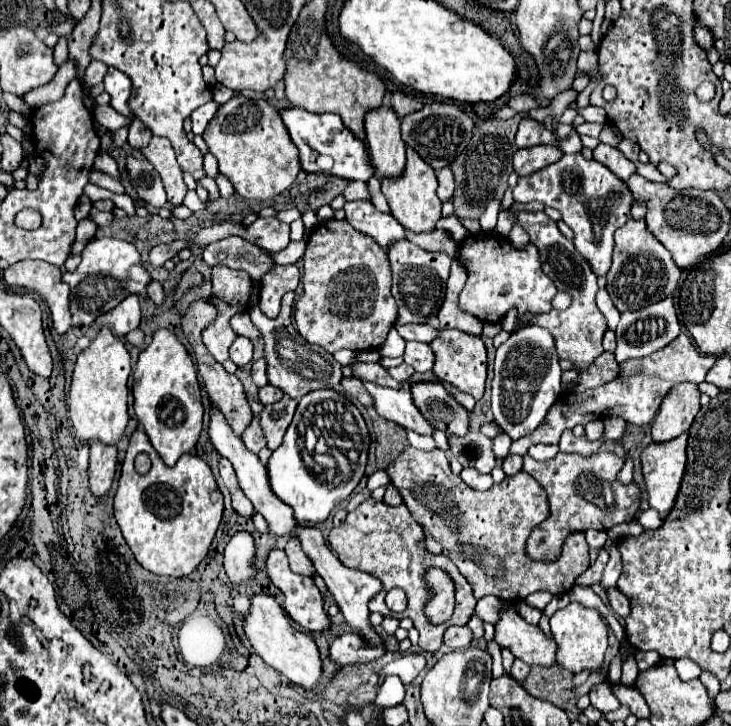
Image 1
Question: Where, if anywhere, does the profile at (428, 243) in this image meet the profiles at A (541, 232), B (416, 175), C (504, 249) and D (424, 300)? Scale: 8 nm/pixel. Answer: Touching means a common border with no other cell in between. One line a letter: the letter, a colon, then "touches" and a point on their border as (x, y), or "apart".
A: apart
B: touches (419, 232)
C: touches (457, 250)
D: touches (428, 250)

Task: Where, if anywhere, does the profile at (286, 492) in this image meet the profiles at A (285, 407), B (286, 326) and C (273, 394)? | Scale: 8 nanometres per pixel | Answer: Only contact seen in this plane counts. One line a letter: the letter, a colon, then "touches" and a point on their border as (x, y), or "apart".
A: touches (287, 427)
B: touches (318, 389)
C: apart

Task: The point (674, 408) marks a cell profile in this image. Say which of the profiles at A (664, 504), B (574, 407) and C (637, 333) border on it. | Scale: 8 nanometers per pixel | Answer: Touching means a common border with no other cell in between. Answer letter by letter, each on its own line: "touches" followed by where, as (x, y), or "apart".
A: touches (670, 439)
B: touches (668, 393)
C: apart

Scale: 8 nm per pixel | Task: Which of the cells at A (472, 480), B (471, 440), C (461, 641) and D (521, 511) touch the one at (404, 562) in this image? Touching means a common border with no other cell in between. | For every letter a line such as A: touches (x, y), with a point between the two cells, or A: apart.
A: apart
B: apart
C: touches (448, 627)
D: touches (439, 554)

